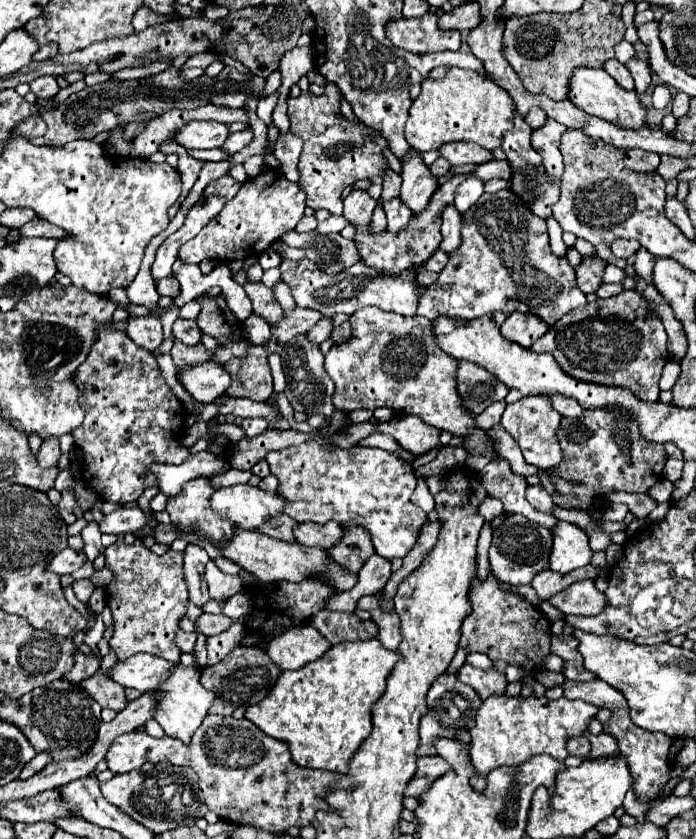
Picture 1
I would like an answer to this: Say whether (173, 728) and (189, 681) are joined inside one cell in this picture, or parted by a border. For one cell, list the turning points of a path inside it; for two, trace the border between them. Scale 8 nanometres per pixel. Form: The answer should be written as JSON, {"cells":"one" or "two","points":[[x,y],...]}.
{"cells":"one","points":[[184,706]]}

